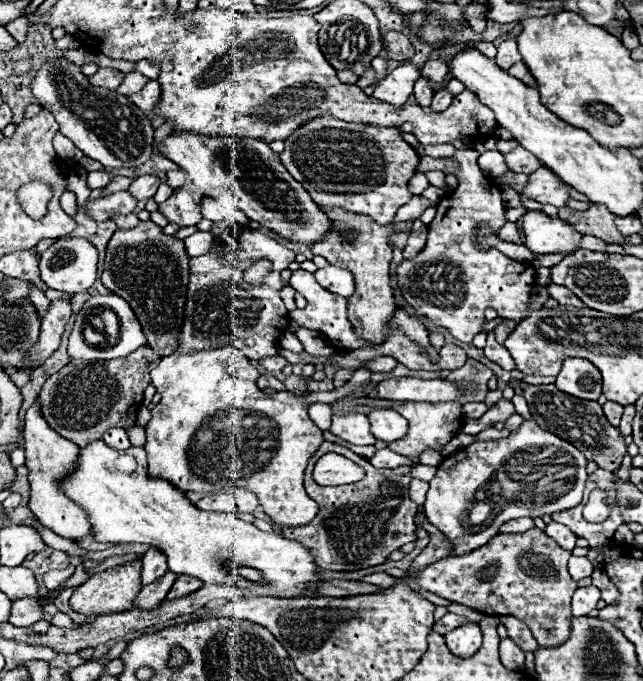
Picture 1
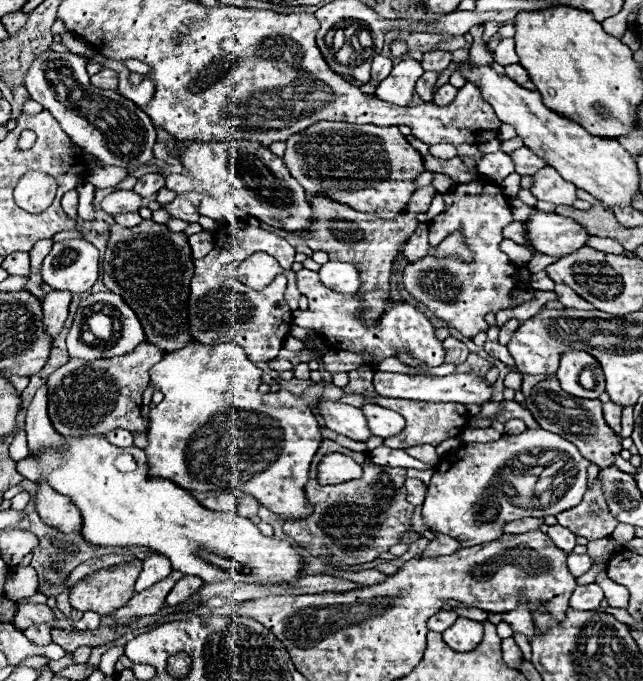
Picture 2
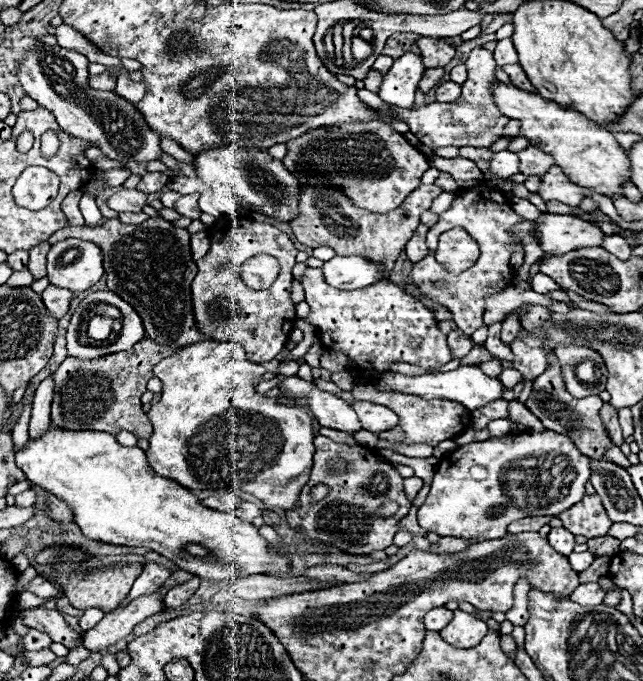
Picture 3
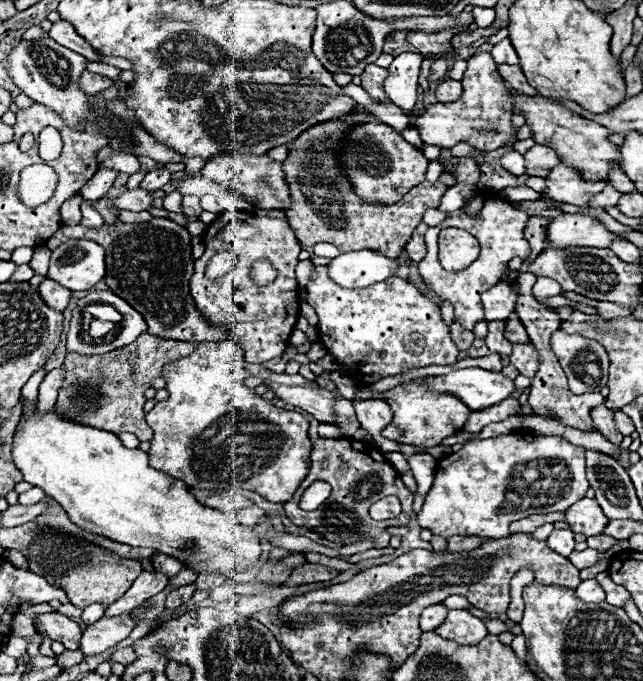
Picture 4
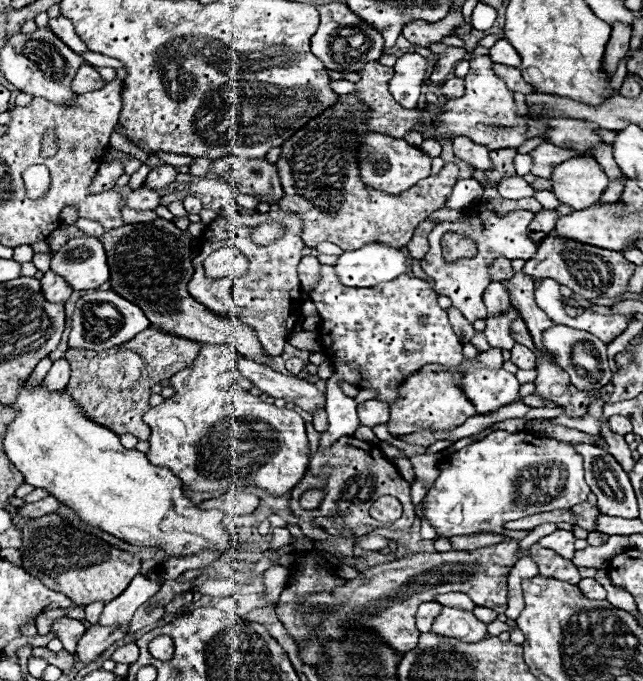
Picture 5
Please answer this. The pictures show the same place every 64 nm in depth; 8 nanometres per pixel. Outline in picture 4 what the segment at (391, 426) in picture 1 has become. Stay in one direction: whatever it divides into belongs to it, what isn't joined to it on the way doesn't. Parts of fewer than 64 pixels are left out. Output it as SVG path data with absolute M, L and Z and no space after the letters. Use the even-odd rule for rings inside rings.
M354 400L358 422L372 436L380 434L392 420L392 410L382 400Z

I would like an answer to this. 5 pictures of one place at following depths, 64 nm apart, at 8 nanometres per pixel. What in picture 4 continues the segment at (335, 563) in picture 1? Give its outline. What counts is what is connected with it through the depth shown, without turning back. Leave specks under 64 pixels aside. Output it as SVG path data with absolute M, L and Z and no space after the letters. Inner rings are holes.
M318 438L314 442L312 448L312 468L308 472L308 476L304 478L304 482L300 484L300 488L296 490L294 498L290 502L284 504L286 516L292 520L292 524L296 526L304 526L316 534L320 534L320 530L332 530L338 534L320 534L322 538L328 538L336 544L348 546L354 544L356 540L372 540L374 548L386 548L392 534L386 532L390 526L404 526L410 518L412 512L412 498L414 494L408 492L408 488L404 486L400 474L390 466L390 462L386 462L384 458L380 458L380 452L366 442L358 442L358 440L332 440L332 438ZM324 480L332 486L332 494L330 498L314 512L304 512L300 510L300 498L304 494L304 490L318 482ZM386 496L396 496L402 502L402 512L392 518L392 520L372 520L368 516L368 510L374 502L386 498Z

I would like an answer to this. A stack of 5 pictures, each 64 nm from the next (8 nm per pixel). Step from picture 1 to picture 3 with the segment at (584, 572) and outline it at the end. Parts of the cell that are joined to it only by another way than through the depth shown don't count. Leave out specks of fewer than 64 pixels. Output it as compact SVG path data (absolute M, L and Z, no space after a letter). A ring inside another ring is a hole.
M572 552L572 554L568 556L568 560L570 560L570 566L572 566L576 572L582 572L582 570L586 570L586 568L594 562L594 556L592 556L590 552Z

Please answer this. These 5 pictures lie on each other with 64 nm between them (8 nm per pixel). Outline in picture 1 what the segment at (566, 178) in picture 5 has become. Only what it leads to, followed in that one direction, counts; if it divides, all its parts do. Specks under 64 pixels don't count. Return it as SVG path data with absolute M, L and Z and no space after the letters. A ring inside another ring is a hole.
M538 168L536 172L532 172L528 176L528 182L520 194L530 200L536 200L540 204L552 204L552 206L560 208L570 198L568 188L570 186L562 186L558 182L554 172L550 172L548 168Z

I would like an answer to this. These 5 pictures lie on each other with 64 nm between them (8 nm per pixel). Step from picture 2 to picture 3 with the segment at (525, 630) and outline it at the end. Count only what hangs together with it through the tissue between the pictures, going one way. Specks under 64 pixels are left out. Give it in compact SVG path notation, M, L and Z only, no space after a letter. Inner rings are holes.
M526 580L516 582L516 586L514 586L514 606L506 612L506 620L512 622L514 626L524 626L526 624L528 592L530 592L530 584Z

